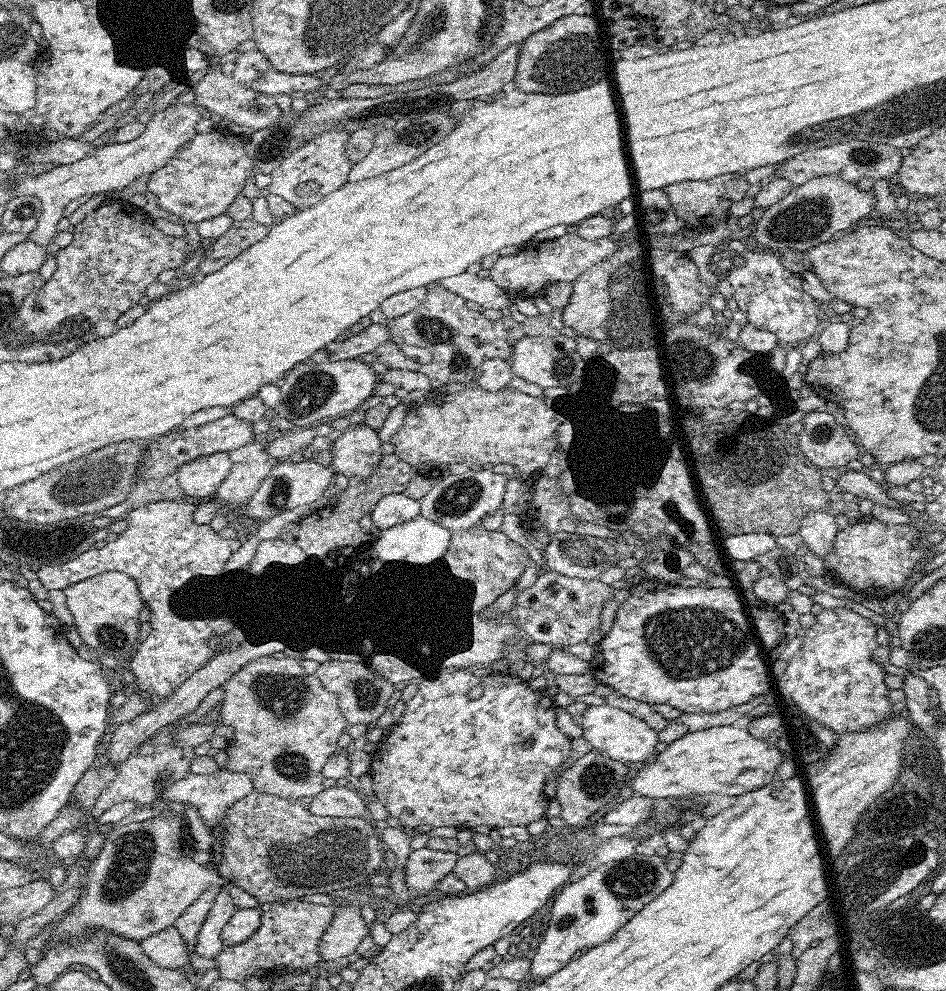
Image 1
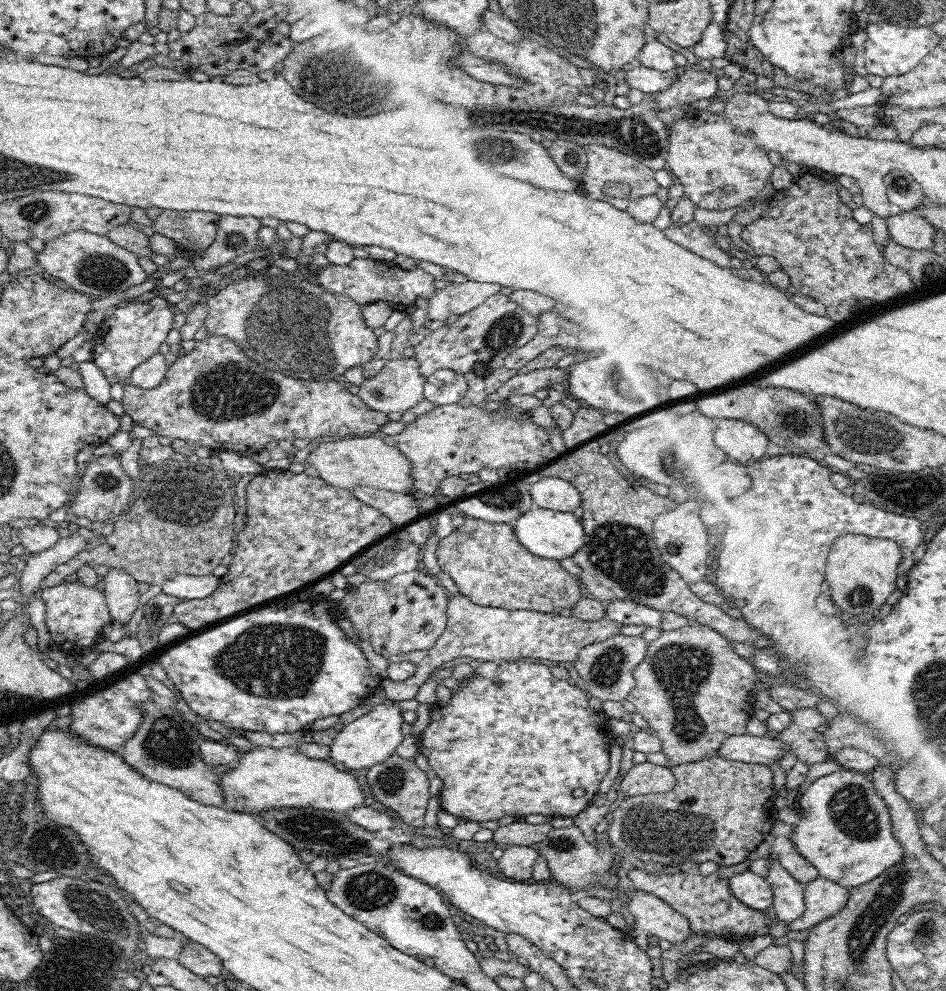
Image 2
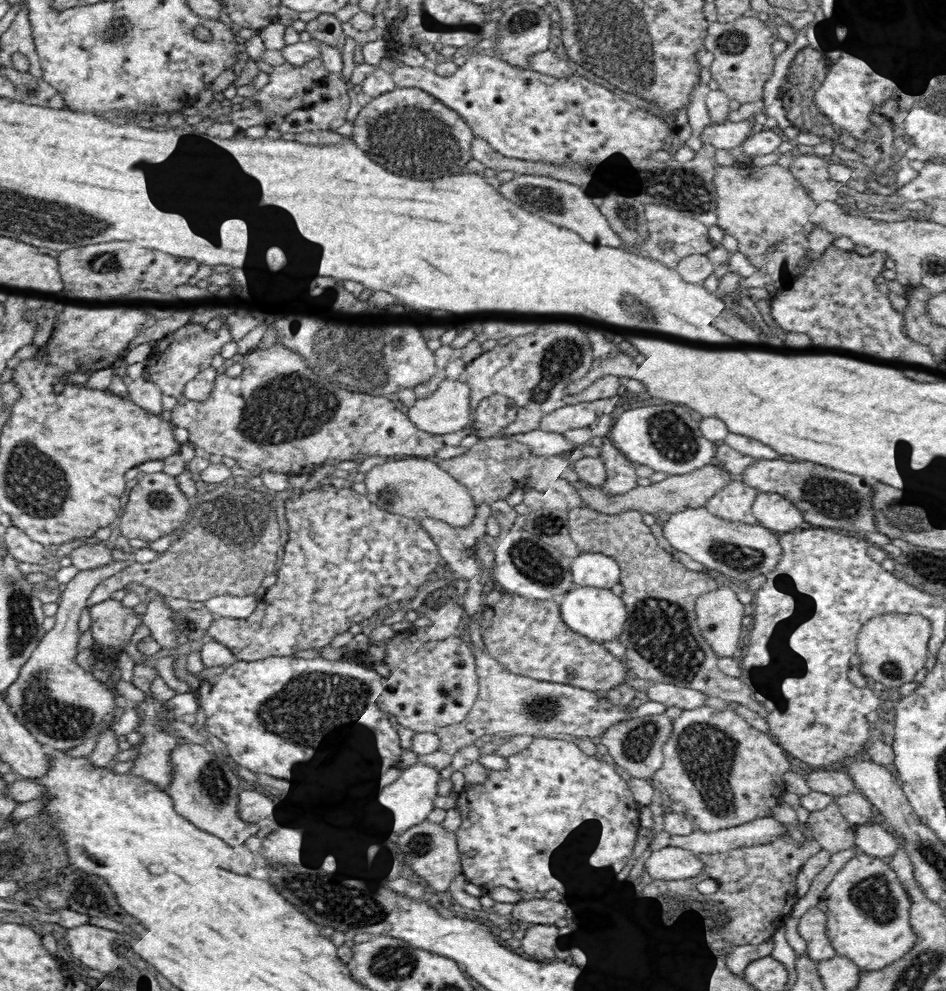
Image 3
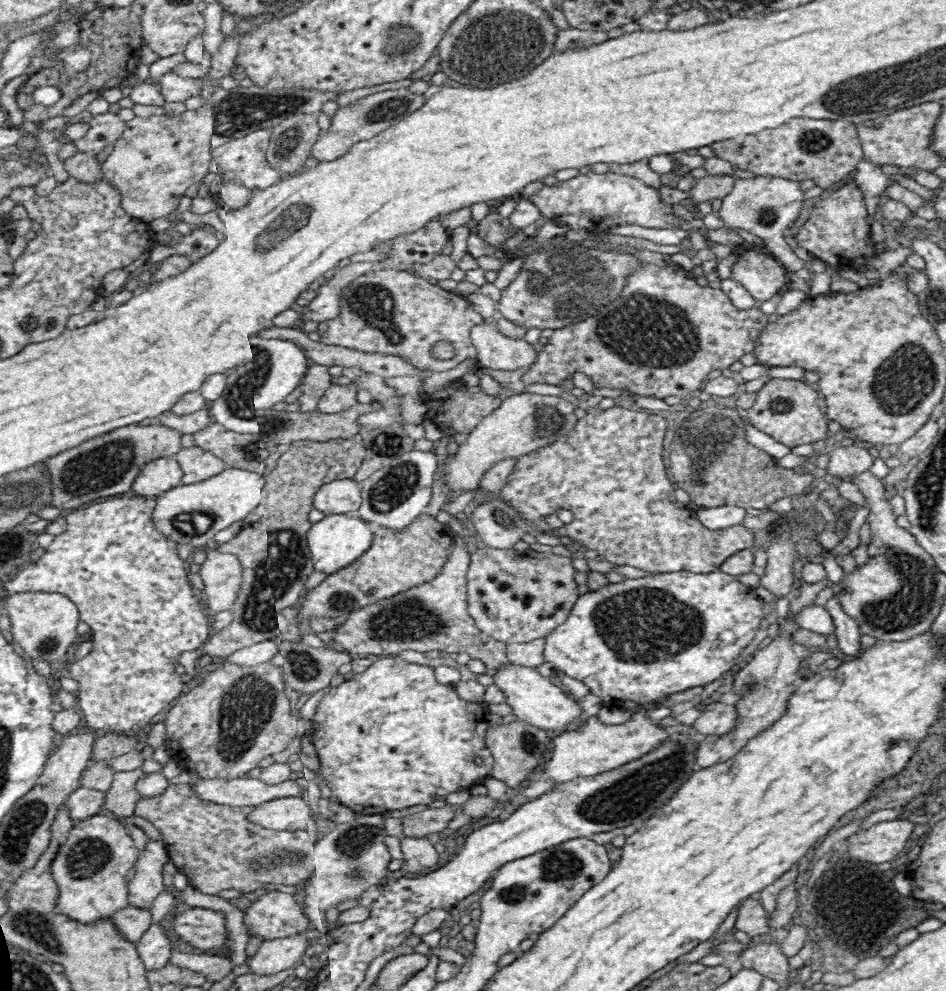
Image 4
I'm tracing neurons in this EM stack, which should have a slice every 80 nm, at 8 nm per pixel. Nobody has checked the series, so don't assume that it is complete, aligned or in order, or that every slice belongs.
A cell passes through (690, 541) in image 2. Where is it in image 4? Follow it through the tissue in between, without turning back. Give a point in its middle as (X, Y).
(221, 573)

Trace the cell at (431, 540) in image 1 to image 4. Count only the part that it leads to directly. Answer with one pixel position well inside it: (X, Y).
(335, 541)

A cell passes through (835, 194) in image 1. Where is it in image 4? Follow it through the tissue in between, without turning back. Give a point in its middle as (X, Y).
(765, 207)

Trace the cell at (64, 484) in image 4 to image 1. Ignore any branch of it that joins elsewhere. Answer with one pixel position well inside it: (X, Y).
(171, 452)

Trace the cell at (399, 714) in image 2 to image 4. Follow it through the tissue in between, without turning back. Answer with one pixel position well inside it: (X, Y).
(543, 704)

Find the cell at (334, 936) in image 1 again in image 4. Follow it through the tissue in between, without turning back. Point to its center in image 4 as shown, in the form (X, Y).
(274, 956)

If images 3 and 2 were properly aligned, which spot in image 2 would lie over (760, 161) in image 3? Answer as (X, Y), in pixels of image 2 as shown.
(705, 103)

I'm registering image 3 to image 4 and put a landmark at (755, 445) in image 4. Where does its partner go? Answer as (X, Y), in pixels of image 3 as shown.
(192, 537)

